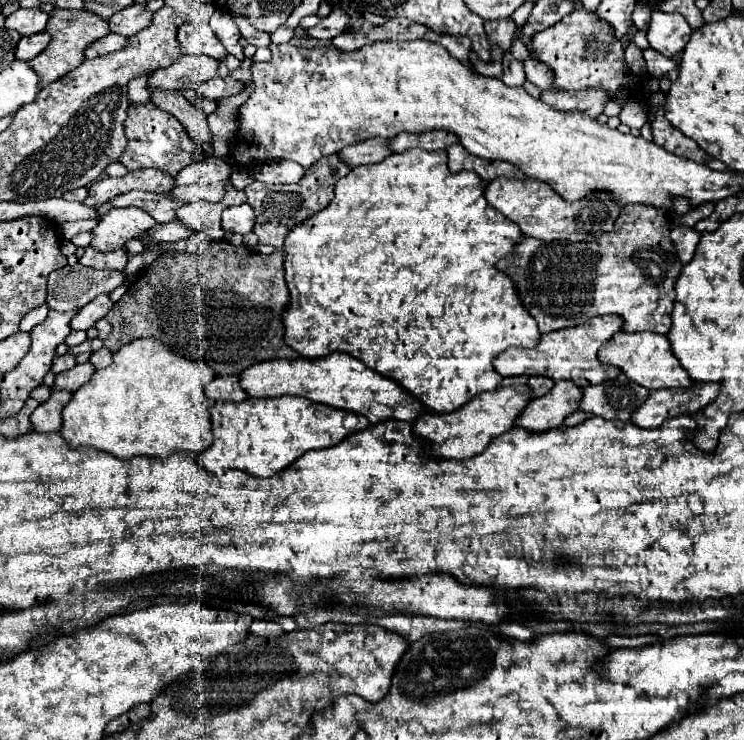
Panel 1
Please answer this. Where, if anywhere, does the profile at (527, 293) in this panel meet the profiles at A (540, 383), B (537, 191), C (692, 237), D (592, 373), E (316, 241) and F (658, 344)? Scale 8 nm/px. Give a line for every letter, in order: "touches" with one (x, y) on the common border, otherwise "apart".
A: apart
B: touches (576, 241)
C: touches (674, 247)
D: touches (587, 322)
E: touches (516, 287)
F: touches (644, 331)

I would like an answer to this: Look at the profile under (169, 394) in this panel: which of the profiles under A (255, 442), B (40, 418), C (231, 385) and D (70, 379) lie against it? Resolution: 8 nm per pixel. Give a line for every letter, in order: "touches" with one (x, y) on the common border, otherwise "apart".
A: touches (211, 428)
B: touches (62, 411)
C: touches (205, 388)
D: touches (85, 382)

